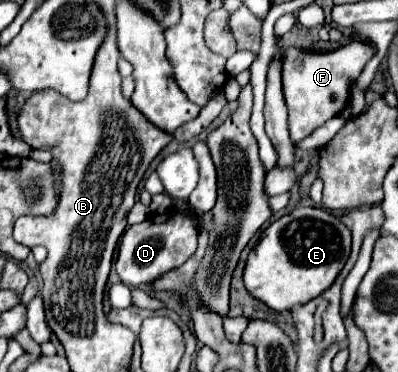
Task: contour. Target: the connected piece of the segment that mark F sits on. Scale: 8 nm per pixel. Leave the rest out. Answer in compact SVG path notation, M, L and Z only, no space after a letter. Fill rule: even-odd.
M350 42L328 54L312 54L298 48L288 48L282 64L282 90L288 106L288 130L294 142L310 136L326 120L338 116L348 104L348 82L358 78L366 62L374 56L372 48L364 42Z

